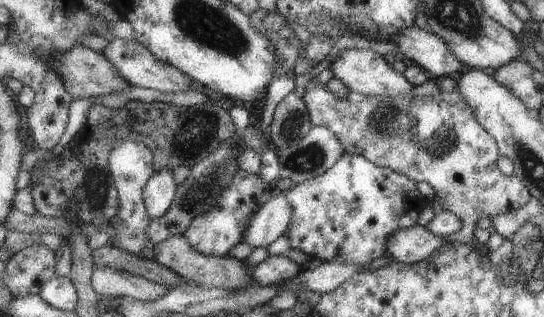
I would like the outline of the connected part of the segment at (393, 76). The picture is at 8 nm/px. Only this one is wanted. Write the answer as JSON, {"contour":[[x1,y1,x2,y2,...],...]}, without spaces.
{"contour":[[353,48,351,50,343,50,329,67,335,74,334,78,339,78,345,82,345,86,349,88,349,91,363,95,375,95,375,96,389,96,389,98,395,98,395,96,411,96,412,90,415,88,413,84,403,74,397,74,389,64,387,64,384,56,380,56,373,52,373,50,361,50]]}

